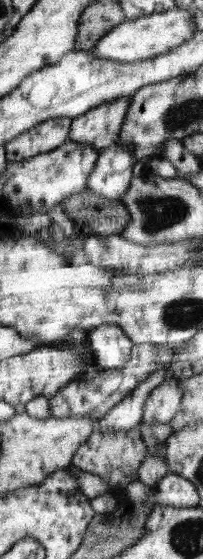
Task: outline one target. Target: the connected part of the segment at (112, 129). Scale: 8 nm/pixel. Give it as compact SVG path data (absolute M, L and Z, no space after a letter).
M130 97L114 99L76 117L71 124L70 141L88 144L97 150L110 147L121 137L130 105Z

